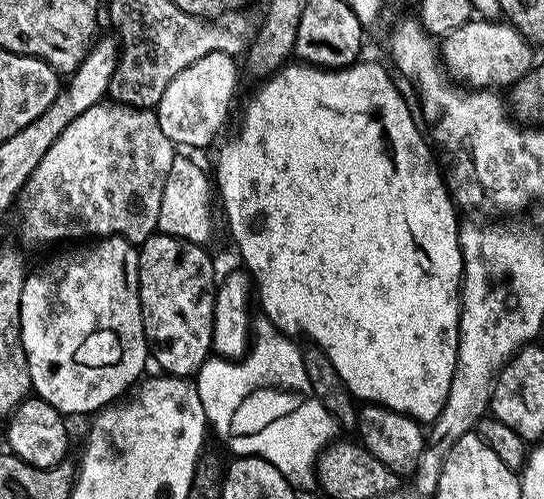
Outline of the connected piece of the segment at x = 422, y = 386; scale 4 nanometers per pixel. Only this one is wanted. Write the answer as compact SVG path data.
M365 60L348 64L346 68L329 69L288 62L267 77L244 106L239 133L229 137L223 145L218 145L213 180L216 185L219 183L217 196L223 199L223 208L227 211L227 228L243 259L242 267L253 281L254 295L259 295L262 315L284 334L307 332L311 339L308 341L329 354L329 362L337 366L337 374L341 374L352 396L363 402L384 404L386 408L403 412L414 420L430 422L441 414L445 398L449 398L453 370L459 360L459 309L463 282L463 255L459 245L461 220L455 217L457 205L447 191L445 176L433 155L432 145L425 139L424 133L423 136L419 133L406 98L391 81L392 73L387 73L371 60Z

